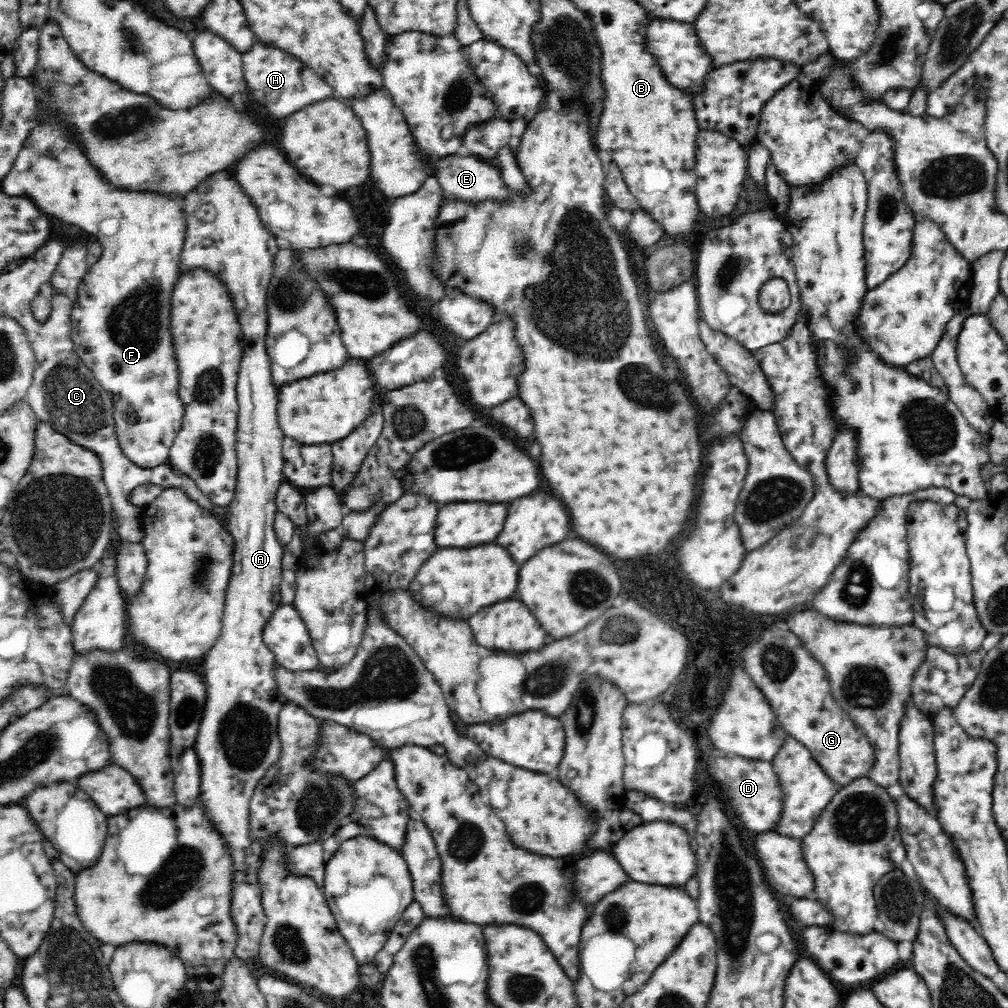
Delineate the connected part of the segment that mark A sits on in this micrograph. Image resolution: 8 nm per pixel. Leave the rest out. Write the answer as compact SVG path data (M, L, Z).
M222 170L204 177L195 184L192 190L182 196L182 207L186 213L186 238L182 248L182 264L186 269L206 267L225 281L230 289L234 305L238 311L242 331L246 339L245 356L241 361L237 385L239 414L237 425L237 481L234 500L229 504L228 532L234 537L234 566L230 578L229 590L226 592L226 604L222 619L222 628L218 641L202 658L204 660L203 678L207 684L208 702L201 720L195 740L194 749L202 767L200 802L209 809L219 832L230 846L235 861L233 875L233 920L238 927L238 944L236 957L245 961L258 956L261 936L267 916L261 902L261 890L258 882L260 861L259 855L250 838L249 802L257 790L258 784L265 778L269 768L279 762L282 756L282 741L278 734L278 716L285 701L275 690L271 665L276 653L263 640L264 629L283 604L281 599L281 580L283 556L282 545L279 544L274 530L275 514L279 512L275 504L276 492L280 483L285 482L283 475L282 441L285 435L279 428L277 420L277 390L270 376L270 358L266 355L265 338L267 318L265 302L266 287L273 269L273 256L280 243L274 233L261 219L261 213L254 204L253 197L242 187L234 170Z

